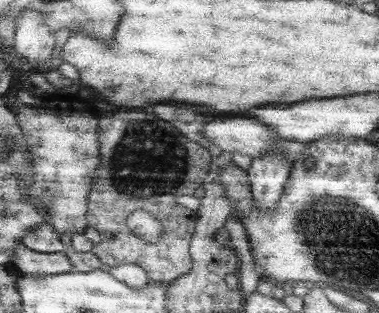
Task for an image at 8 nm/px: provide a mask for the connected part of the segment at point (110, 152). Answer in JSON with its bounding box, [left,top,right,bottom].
[89,112,213,284]

